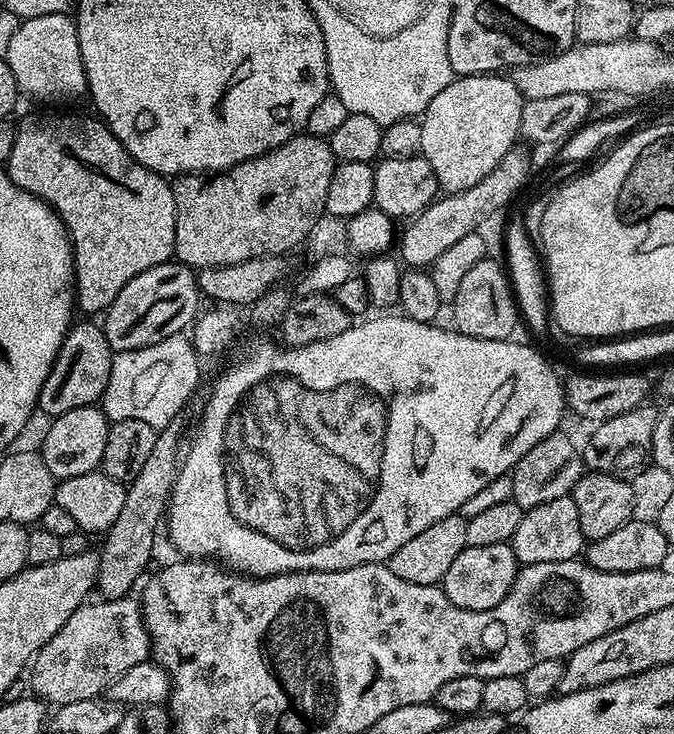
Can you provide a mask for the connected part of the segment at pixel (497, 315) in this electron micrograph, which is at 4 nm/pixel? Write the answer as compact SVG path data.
M485 258L467 272L458 285L458 294L450 302L455 331L483 340L507 340L518 324L516 296L505 265L498 259Z

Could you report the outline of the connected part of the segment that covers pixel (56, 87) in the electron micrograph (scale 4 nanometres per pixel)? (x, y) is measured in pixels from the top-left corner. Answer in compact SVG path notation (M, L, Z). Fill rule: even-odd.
M59 12L21 19L10 40L6 59L25 97L40 104L72 104L75 100L85 99L88 91L86 70L82 66L76 21L71 15Z

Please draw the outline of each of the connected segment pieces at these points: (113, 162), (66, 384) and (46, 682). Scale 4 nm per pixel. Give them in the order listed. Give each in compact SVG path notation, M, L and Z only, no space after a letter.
M28 116L16 124L14 150L6 162L8 177L22 190L45 201L59 216L72 240L76 268L74 304L84 312L103 314L118 298L122 286L150 266L167 264L175 250L175 204L172 184L142 166L114 138L103 120L88 116Z
M73 323L54 358L50 374L46 374L46 382L42 382L39 411L44 411L48 418L55 418L66 414L66 410L99 405L110 379L113 355L110 342L106 342L106 334L99 323Z
M100 598L97 601L97 604L85 602L78 610L74 610L74 614L66 618L66 626L62 626L62 630L58 630L58 634L54 634L54 638L50 638L50 642L46 642L46 646L42 646L31 661L31 691L49 705L95 700L101 694L107 693L109 686L118 678L122 678L122 674L126 674L130 666L138 666L138 662L149 659L150 641L144 625L144 616L140 613L139 599Z

